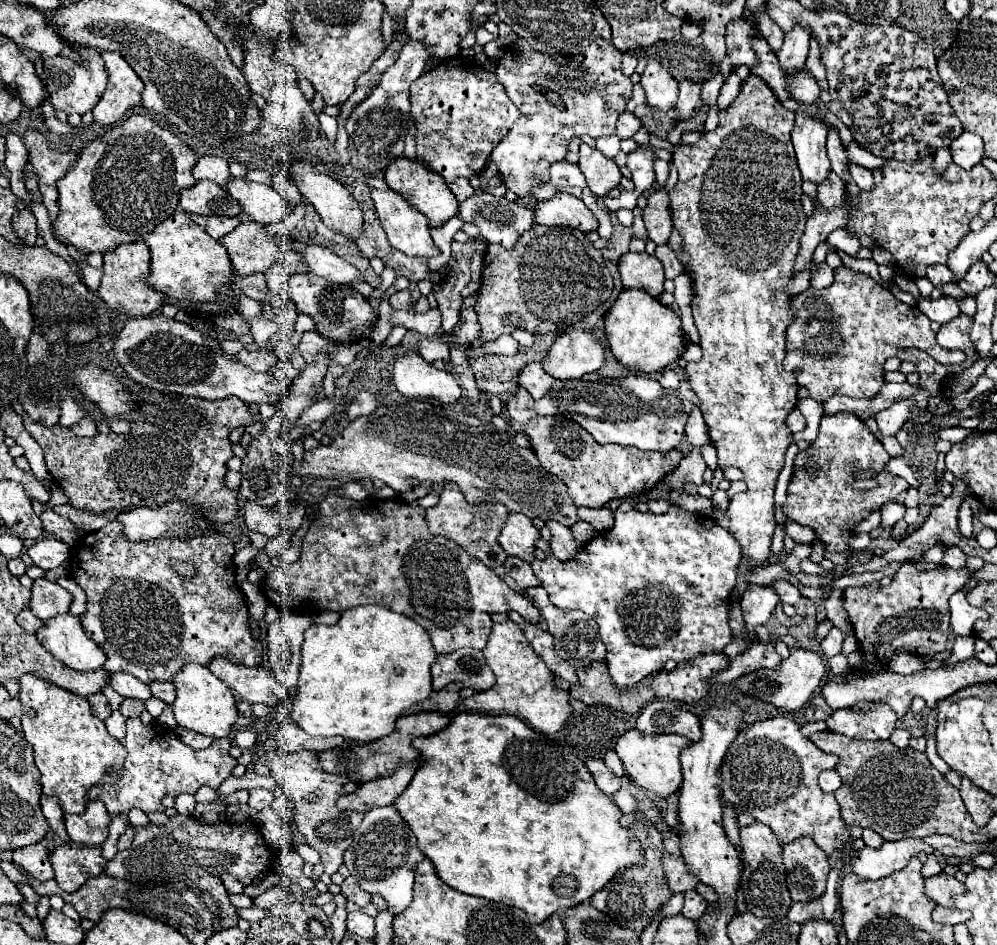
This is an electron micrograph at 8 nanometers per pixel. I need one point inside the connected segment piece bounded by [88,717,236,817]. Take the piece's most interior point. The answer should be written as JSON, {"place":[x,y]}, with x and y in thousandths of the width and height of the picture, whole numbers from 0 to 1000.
{"place":[158,808]}

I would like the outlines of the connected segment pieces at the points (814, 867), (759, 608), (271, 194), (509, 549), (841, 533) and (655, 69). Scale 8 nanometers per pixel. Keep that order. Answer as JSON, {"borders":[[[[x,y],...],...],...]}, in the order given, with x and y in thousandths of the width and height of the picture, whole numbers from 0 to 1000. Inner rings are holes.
{"borders":[[[[802,886],[786,894],[786,917],[794,953],[814,953],[826,945],[832,915],[814,886]]],[[[752,619],[752,623],[744,630],[744,653],[748,659],[748,672],[746,678],[758,680],[758,663],[768,661],[776,642],[780,640],[780,630],[776,628],[774,621],[762,621],[762,619]]],[[[231,187],[225,196],[225,202],[231,204],[243,219],[243,223],[263,238],[267,236],[279,236],[289,225],[293,225],[293,219],[269,196],[261,196],[249,189],[237,189]]],[[[514,543],[499,568],[499,575],[510,587],[534,596],[540,570],[542,570],[542,562],[536,558],[534,549],[526,547],[524,543]]],[[[843,435],[837,439],[826,439],[818,467],[814,467],[812,473],[802,477],[796,486],[796,501],[790,513],[790,528],[784,541],[790,549],[816,560],[828,583],[849,585],[851,572],[857,566],[857,556],[869,549],[875,541],[883,539],[887,532],[899,530],[903,522],[913,517],[907,507],[889,498],[891,488],[893,481],[889,479],[885,469],[857,437]],[[869,496],[875,496],[881,503],[881,515],[873,520],[857,517],[859,501]]],[[[652,62],[648,69],[648,75],[644,77],[648,107],[654,115],[670,117],[678,111],[680,105],[680,86],[662,69],[662,65]]]]}

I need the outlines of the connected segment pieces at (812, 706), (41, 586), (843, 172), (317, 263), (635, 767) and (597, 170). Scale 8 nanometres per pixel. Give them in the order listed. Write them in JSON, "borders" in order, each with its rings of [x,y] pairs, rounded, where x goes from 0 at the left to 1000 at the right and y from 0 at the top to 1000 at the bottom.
{"borders":[[[[818,735],[816,740],[812,740],[806,757],[808,757],[808,763],[812,763],[812,765],[828,763],[835,757],[835,750],[828,746],[828,742],[824,740],[824,735]]],[[[42,611],[42,613],[34,615],[30,628],[32,630],[30,630],[28,642],[38,655],[46,657],[60,649],[68,649],[72,630],[66,623],[62,623],[58,617],[52,617]]],[[[839,137],[830,141],[830,166],[835,172],[835,181],[841,183],[845,189],[851,189],[851,170],[849,170],[849,160],[843,151],[843,143]]],[[[309,259],[301,270],[311,289],[325,293],[331,299],[353,302],[353,297],[363,295],[363,291],[349,276],[345,276],[343,272],[339,272],[337,268],[333,268],[327,261]]],[[[632,771],[620,782],[618,797],[624,803],[628,818],[638,831],[656,837],[660,843],[670,843],[684,831],[680,799],[690,788],[692,784],[682,778],[644,778],[640,771]]],[[[588,151],[582,153],[582,170],[580,177],[584,179],[588,187],[588,196],[598,208],[608,208],[614,200],[622,196],[624,183],[616,168],[608,166],[598,156],[592,156]]]]}

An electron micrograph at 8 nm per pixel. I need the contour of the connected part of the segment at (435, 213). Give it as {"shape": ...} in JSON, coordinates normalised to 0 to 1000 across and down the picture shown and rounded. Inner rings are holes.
{"shape":[[[397,166],[397,170],[393,170],[385,183],[385,189],[389,194],[391,200],[399,202],[411,217],[415,217],[423,228],[429,230],[433,240],[439,240],[443,236],[447,236],[451,230],[457,228],[459,221],[459,213],[455,208],[455,204],[449,200],[447,192],[431,181],[429,177],[425,177],[419,168],[409,168],[409,166]]]}

